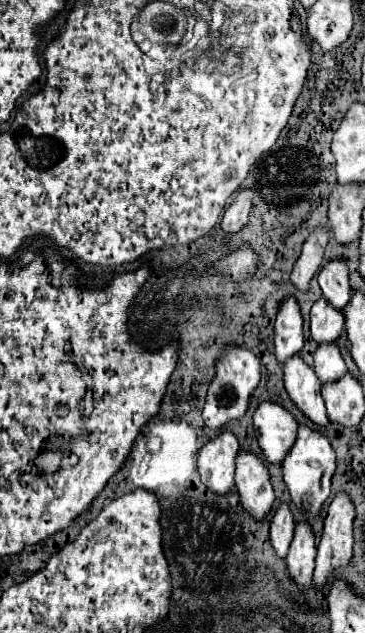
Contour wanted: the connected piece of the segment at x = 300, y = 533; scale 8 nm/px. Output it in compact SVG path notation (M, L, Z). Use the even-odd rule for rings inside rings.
M299 521L295 525L295 537L287 553L287 567L289 567L289 575L299 583L301 589L311 587L315 555L317 555L317 547L315 547L313 527L309 521Z

